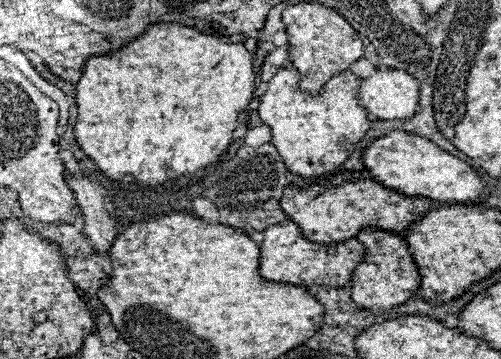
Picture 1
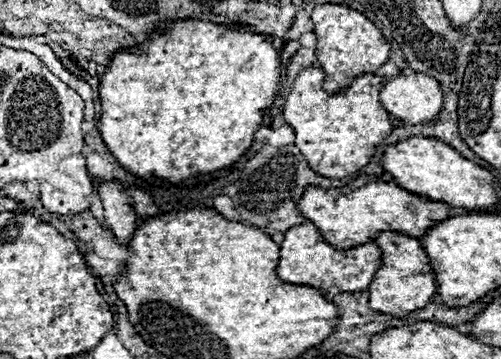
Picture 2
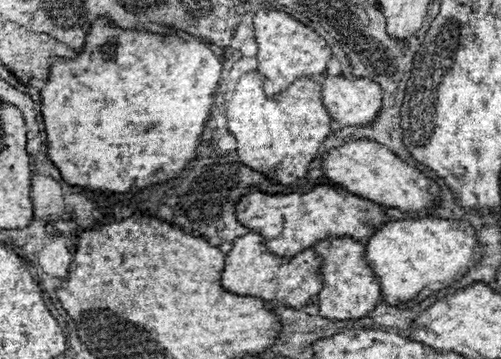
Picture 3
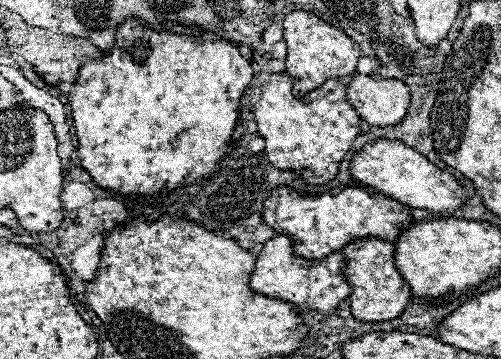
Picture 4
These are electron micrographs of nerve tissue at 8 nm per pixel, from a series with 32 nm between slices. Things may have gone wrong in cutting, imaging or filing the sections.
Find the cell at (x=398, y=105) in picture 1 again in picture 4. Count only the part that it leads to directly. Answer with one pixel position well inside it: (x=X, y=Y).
(x=381, y=101)

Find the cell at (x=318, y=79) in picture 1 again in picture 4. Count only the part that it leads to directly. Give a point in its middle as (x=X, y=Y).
(x=316, y=52)

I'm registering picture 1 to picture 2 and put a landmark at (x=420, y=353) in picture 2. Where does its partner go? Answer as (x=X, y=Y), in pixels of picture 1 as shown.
(x=403, y=346)

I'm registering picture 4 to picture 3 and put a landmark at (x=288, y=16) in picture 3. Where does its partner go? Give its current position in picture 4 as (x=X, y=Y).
(x=318, y=19)

